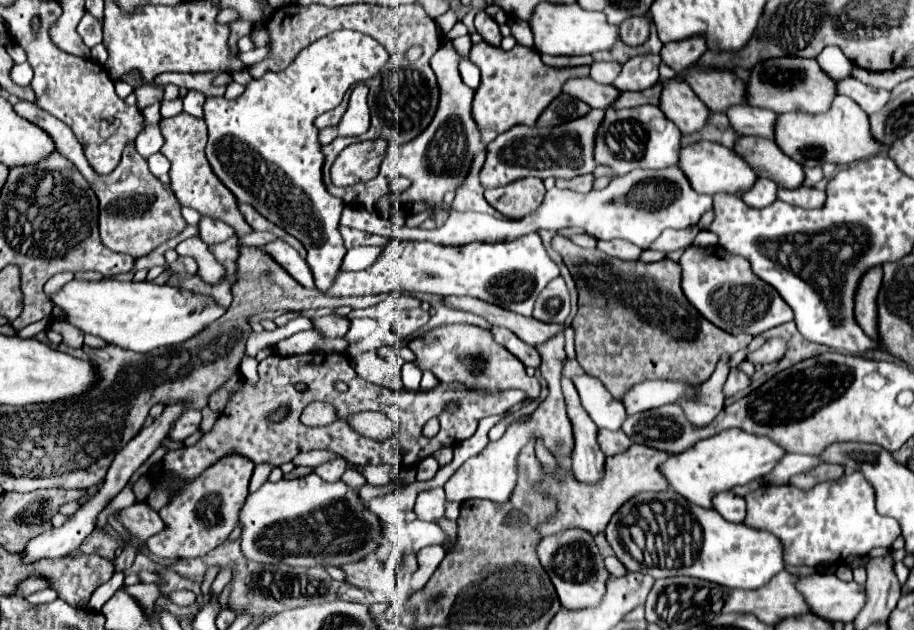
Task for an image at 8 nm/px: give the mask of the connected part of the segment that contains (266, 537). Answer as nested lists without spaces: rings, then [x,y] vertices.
[[[309,474],[309,476],[297,478],[297,480],[279,480],[275,484],[265,482],[257,492],[253,492],[253,494],[249,494],[245,498],[245,504],[243,504],[241,512],[239,512],[239,524],[243,528],[243,532],[241,532],[241,552],[243,552],[243,556],[247,560],[253,560],[257,564],[279,564],[283,560],[285,564],[305,566],[305,568],[311,568],[311,566],[323,566],[323,568],[327,568],[327,566],[345,566],[345,564],[355,564],[355,562],[363,560],[369,554],[369,534],[379,534],[381,528],[383,528],[381,520],[361,504],[361,498],[357,496],[357,492],[351,486],[347,486],[345,482],[329,484],[329,482],[321,480],[317,474]]]

